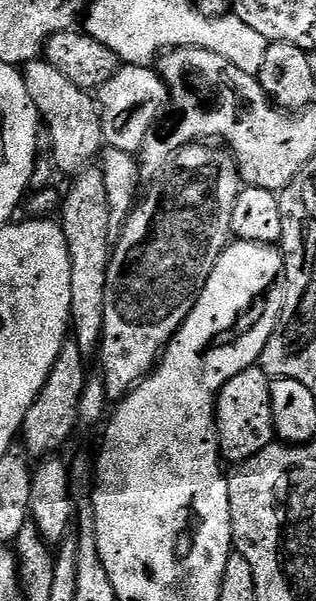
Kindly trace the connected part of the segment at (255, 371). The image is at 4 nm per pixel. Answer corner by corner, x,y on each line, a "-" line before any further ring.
260,366
248,367
243,373
231,377
227,385
215,397
217,401
217,440
221,446
221,458
226,464
246,463
255,453
267,449
275,442
273,430
273,410
271,409
271,380
267,372

